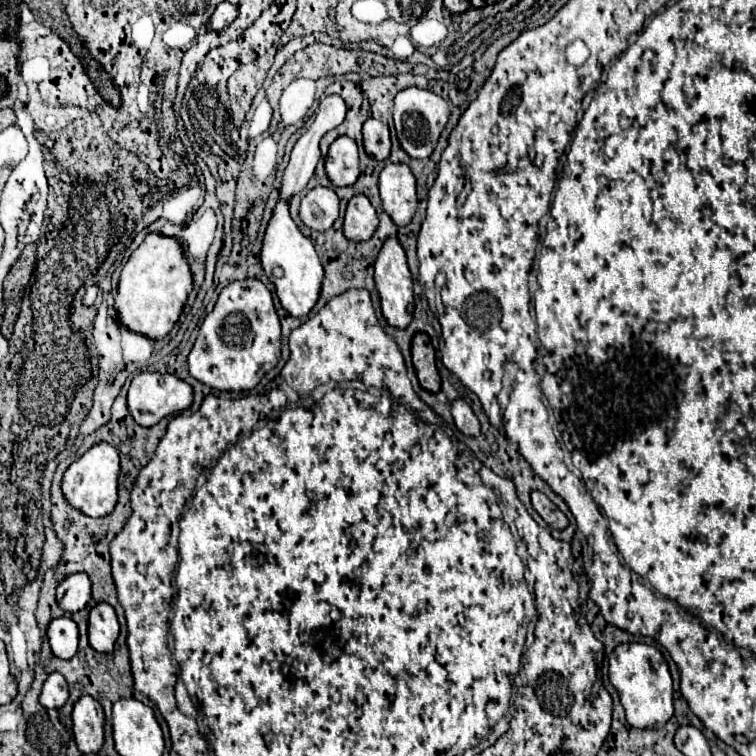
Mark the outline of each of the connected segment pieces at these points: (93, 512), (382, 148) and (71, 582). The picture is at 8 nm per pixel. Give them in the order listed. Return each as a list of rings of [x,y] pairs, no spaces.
[[[100,442],[94,444],[92,448],[88,448],[76,462],[72,462],[64,476],[62,476],[62,496],[64,500],[80,510],[82,514],[90,516],[90,518],[102,518],[106,514],[110,514],[116,506],[116,498],[118,498],[118,474],[120,474],[120,458],[114,446],[110,446],[108,442]]]
[[[366,120],[362,128],[364,150],[374,160],[386,160],[390,156],[390,132],[388,126],[380,120]]]
[[[72,574],[64,578],[56,588],[56,600],[58,606],[64,610],[64,614],[74,614],[76,610],[82,610],[90,600],[90,578],[88,574]]]

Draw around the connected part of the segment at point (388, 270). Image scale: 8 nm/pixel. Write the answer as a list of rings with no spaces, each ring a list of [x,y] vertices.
[[[396,236],[386,238],[376,258],[376,288],[382,300],[382,312],[390,326],[406,328],[412,320],[408,306],[412,304],[412,274],[406,264],[406,252]]]

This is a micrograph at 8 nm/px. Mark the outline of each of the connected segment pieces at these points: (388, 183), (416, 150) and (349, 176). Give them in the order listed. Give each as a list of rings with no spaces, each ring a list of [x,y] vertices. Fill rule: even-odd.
[[[386,164],[380,172],[380,196],[384,210],[398,224],[406,226],[416,212],[416,180],[406,164]]]
[[[412,86],[412,88],[404,88],[396,94],[392,116],[394,116],[394,128],[398,134],[400,146],[412,158],[428,158],[434,152],[438,138],[440,138],[440,134],[448,122],[450,108],[448,108],[448,102],[444,98],[436,96],[434,92]]]
[[[348,136],[336,138],[328,150],[324,166],[326,176],[334,186],[352,186],[360,176],[356,142]]]

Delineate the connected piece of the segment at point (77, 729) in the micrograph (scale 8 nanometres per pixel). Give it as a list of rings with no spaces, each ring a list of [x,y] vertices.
[[[80,696],[72,708],[72,732],[80,752],[98,752],[104,744],[104,710],[92,696]]]

